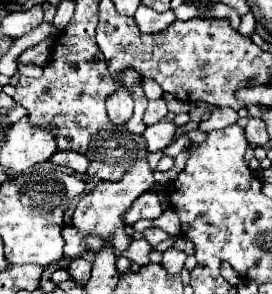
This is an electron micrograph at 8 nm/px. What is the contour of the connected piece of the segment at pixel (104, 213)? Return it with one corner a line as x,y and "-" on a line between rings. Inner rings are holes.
138,159
120,181
110,183
110,181
102,181
94,191
90,191
88,195
82,197
82,201
78,203
74,215
72,215
72,227
78,229
82,235
100,235
106,241
110,241
114,247
126,247
130,243
130,237
124,231
124,211
128,211
128,207
132,207
132,203
146,193
150,187
154,185
154,171
148,167
146,159

